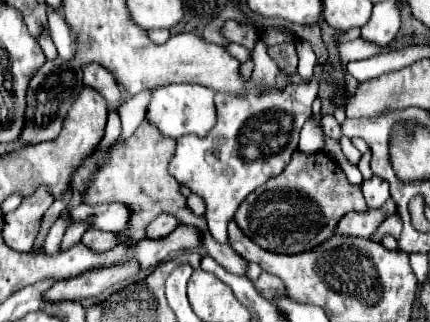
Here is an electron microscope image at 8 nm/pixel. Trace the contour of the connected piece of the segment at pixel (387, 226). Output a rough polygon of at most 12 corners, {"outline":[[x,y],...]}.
{"outline":[[392,214],[376,228],[370,240],[382,242],[384,236],[400,236],[402,220]]}

